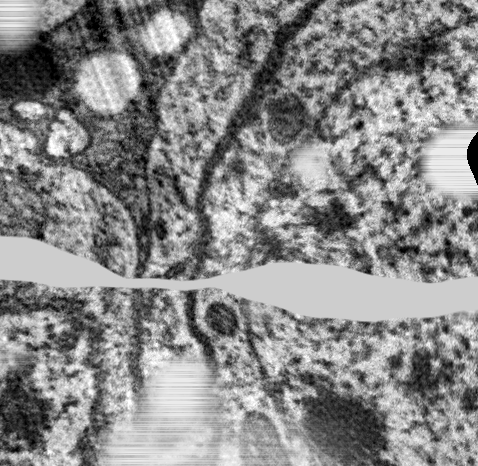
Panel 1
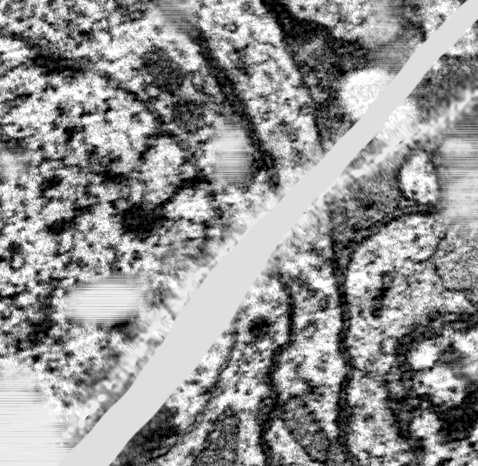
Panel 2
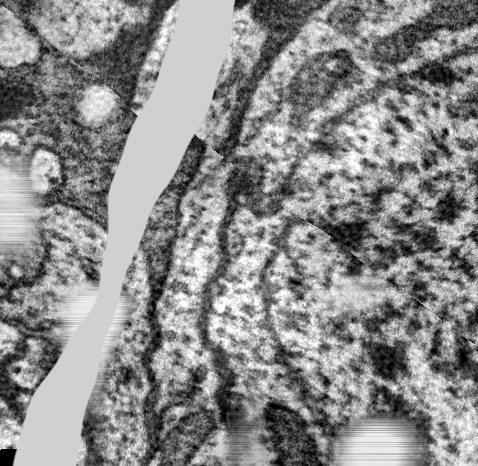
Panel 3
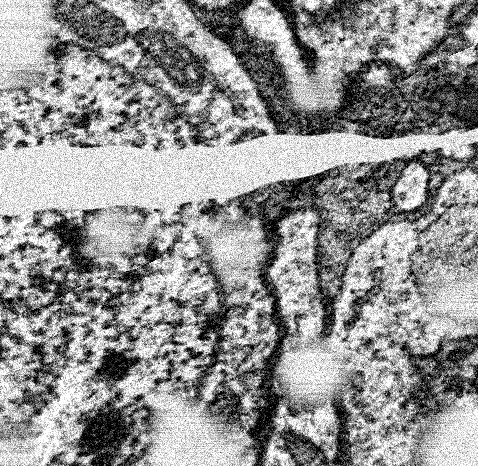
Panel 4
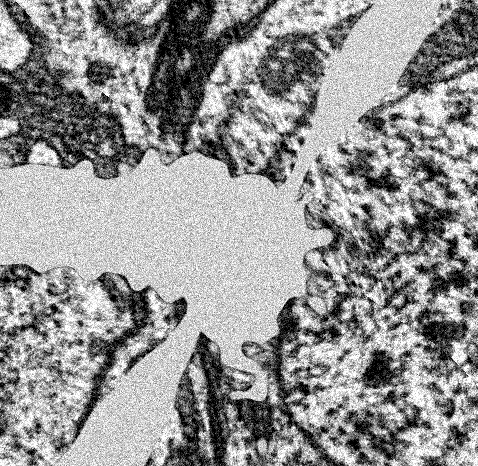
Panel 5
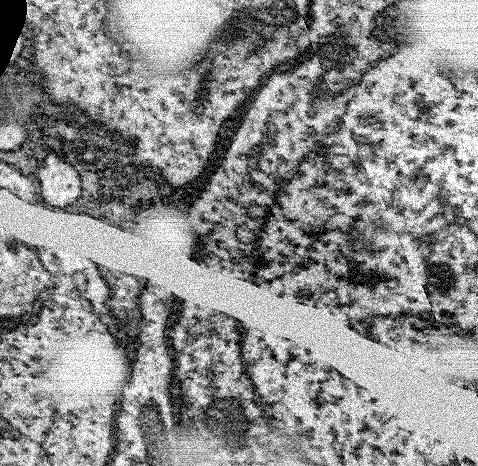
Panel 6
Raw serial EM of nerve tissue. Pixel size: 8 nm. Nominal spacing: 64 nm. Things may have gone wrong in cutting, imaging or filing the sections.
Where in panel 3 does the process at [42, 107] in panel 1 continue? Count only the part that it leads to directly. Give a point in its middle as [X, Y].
[7, 139]

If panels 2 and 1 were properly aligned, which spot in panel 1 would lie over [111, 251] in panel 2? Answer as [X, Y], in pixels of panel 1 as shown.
[358, 250]

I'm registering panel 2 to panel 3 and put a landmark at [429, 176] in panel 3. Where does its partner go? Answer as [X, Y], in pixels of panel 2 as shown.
[70, 157]

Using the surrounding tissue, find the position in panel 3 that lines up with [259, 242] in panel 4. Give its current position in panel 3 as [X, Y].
[232, 225]

